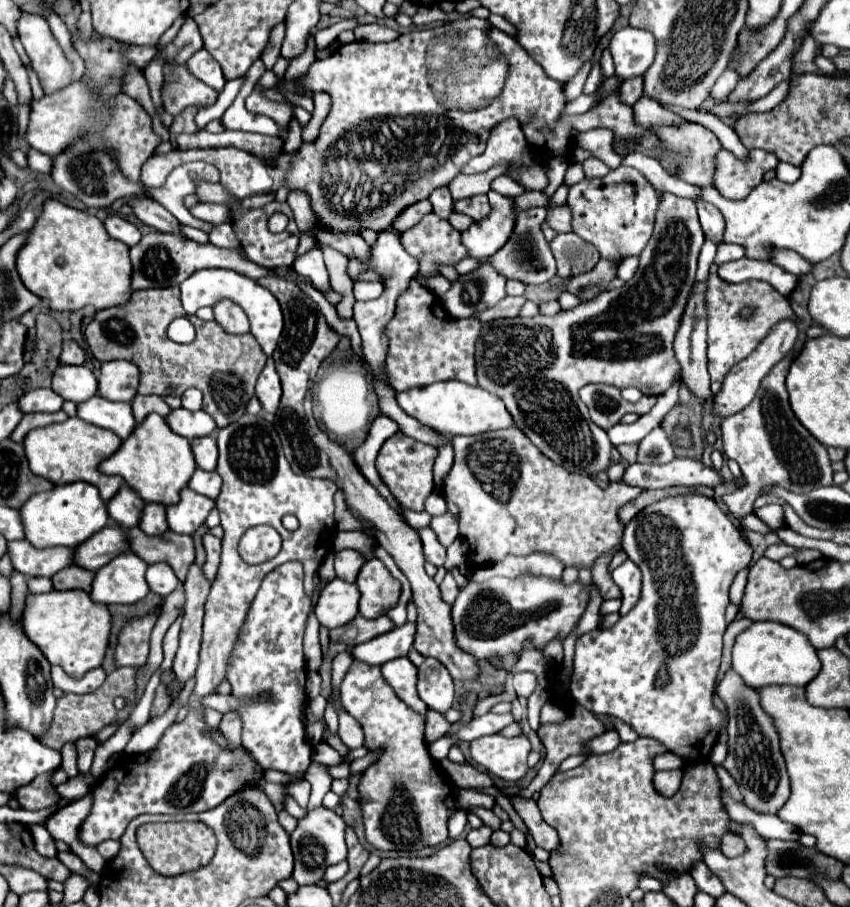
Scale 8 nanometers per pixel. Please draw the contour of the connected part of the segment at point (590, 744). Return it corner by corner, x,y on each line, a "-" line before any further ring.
610,728
610,730
606,730
604,734
594,736
592,740
584,742
584,748
592,754
592,752
608,752
608,750
614,750
618,744
620,744
620,738
618,738
618,734

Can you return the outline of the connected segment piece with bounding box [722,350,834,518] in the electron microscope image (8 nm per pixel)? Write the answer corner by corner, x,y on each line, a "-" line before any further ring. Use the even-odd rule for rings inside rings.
796,350
788,352
782,362
778,362
762,380
754,400
734,416
722,420
722,442
724,452
730,460
736,460
742,476
746,480
746,488
738,488
732,494
724,496
734,518
746,516
752,512
754,500
762,494
766,484
782,484
782,488
790,492
810,492
810,488
830,486
832,482
832,466
826,452
826,446
820,444
794,416
788,392
784,386
784,378
788,374
790,364
798,356

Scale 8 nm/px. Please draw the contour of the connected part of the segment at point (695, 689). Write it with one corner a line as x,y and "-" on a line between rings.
684,494
684,496
670,496
666,500
658,500
654,504
650,504
648,508
644,508
642,512
638,512
638,516
634,516
634,520
630,520
624,526
624,536
622,536
622,550
628,554
628,558
642,570
642,592
640,592
640,600
636,602
636,606
622,616
612,628
604,630
604,628
596,628
588,634
582,634
576,640
576,654
574,654
574,672
572,672
572,684
570,684
570,694
574,694
574,700
584,706
586,710
604,710
600,714
612,714
620,720
624,720
628,726
632,726
632,730
638,736
648,736
658,740
668,752
680,756
686,764
694,764
694,762
702,762
706,760
706,756
710,754
712,746
718,740
720,730
726,724
726,716
714,706
712,696
714,696
714,686
716,686
716,674
720,668
720,658
722,658
722,634
726,630
726,620
724,620
724,610
728,606
728,588
734,580
734,576
752,560
752,548
740,538
738,528
732,524
732,520
718,508
718,504
714,502
714,498
706,498
700,494

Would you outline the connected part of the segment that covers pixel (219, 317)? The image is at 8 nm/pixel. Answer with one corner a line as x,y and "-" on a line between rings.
224,300
224,302
216,304
214,314
216,314
216,322
226,332
230,332
230,334
246,334
246,332
250,332
248,316
242,312
242,308
232,304
230,300

